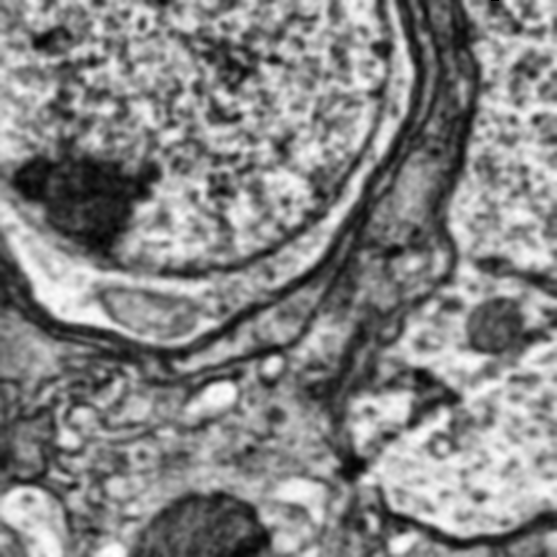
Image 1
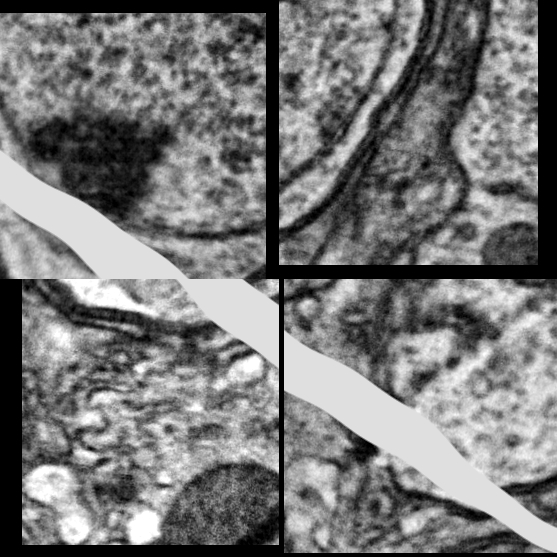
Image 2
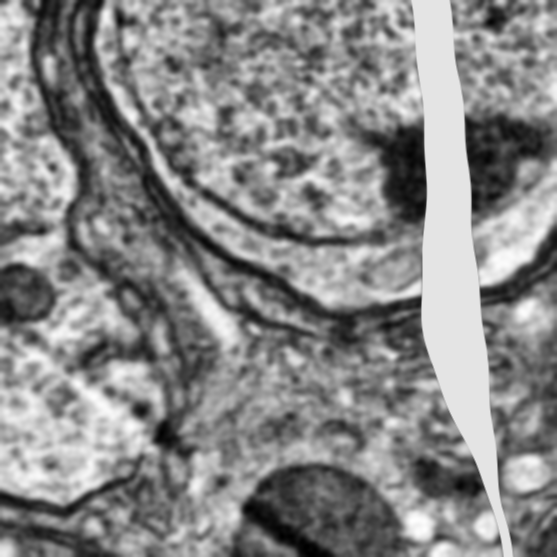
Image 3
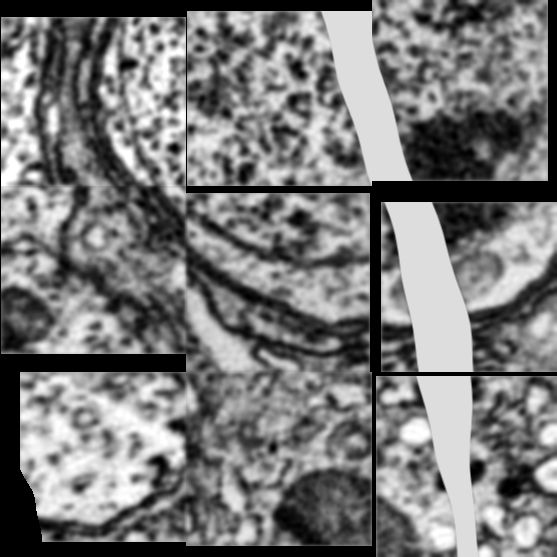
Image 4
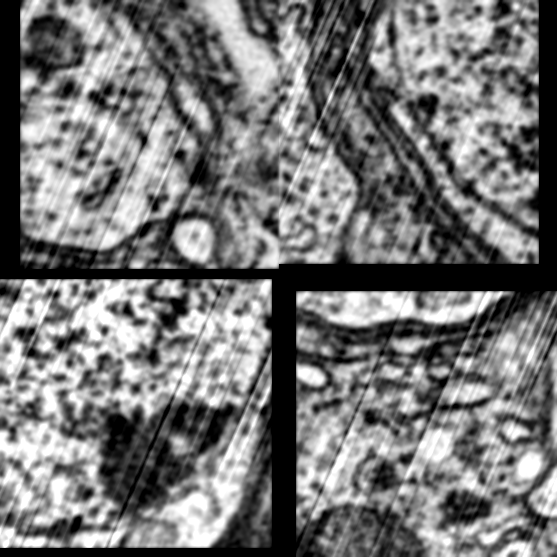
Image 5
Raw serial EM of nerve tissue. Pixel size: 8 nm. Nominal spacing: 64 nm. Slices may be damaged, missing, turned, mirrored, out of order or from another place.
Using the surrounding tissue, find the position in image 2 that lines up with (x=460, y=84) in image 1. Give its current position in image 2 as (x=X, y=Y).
(x=470, y=15)

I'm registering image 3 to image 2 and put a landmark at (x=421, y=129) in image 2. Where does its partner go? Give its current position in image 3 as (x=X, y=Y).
(x=102, y=165)

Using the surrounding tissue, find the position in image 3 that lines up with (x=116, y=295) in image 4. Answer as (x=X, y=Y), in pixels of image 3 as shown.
(x=117, y=281)

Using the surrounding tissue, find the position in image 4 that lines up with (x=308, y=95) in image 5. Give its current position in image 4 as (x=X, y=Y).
(x=35, y=128)

